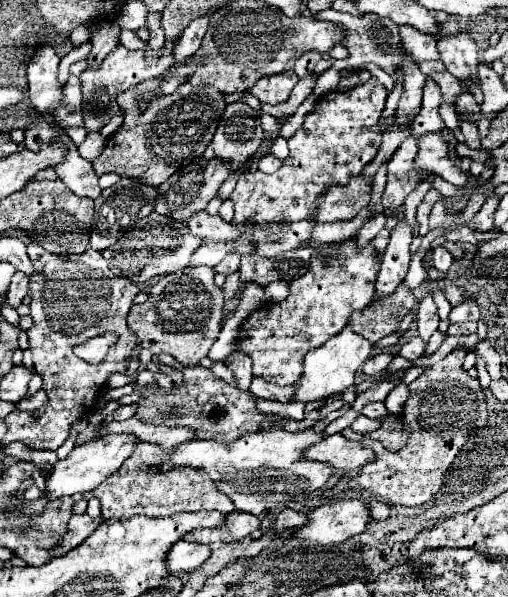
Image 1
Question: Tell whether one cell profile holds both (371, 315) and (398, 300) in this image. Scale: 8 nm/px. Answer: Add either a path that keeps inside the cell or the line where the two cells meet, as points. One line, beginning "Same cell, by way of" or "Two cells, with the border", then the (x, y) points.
Same cell, by way of (385, 312)

